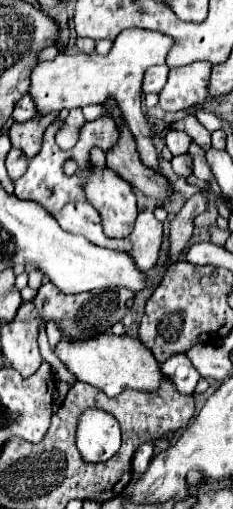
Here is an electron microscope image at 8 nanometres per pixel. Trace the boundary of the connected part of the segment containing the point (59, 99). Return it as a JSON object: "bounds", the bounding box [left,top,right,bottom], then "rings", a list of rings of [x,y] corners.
{"bounds":[28,29,172,173],"rings":[[[128,29],[116,37],[114,47],[108,55],[58,53],[56,59],[52,61],[38,61],[36,67],[32,67],[30,87],[28,87],[28,95],[36,103],[36,115],[42,117],[52,111],[104,103],[106,99],[112,97],[122,109],[128,129],[136,139],[140,161],[148,165],[148,169],[154,169],[156,173],[160,173],[154,133],[150,129],[146,115],[142,113],[142,77],[148,67],[164,63],[170,47],[172,47],[172,39],[168,35],[162,35],[156,31],[144,31],[144,29]]]}

